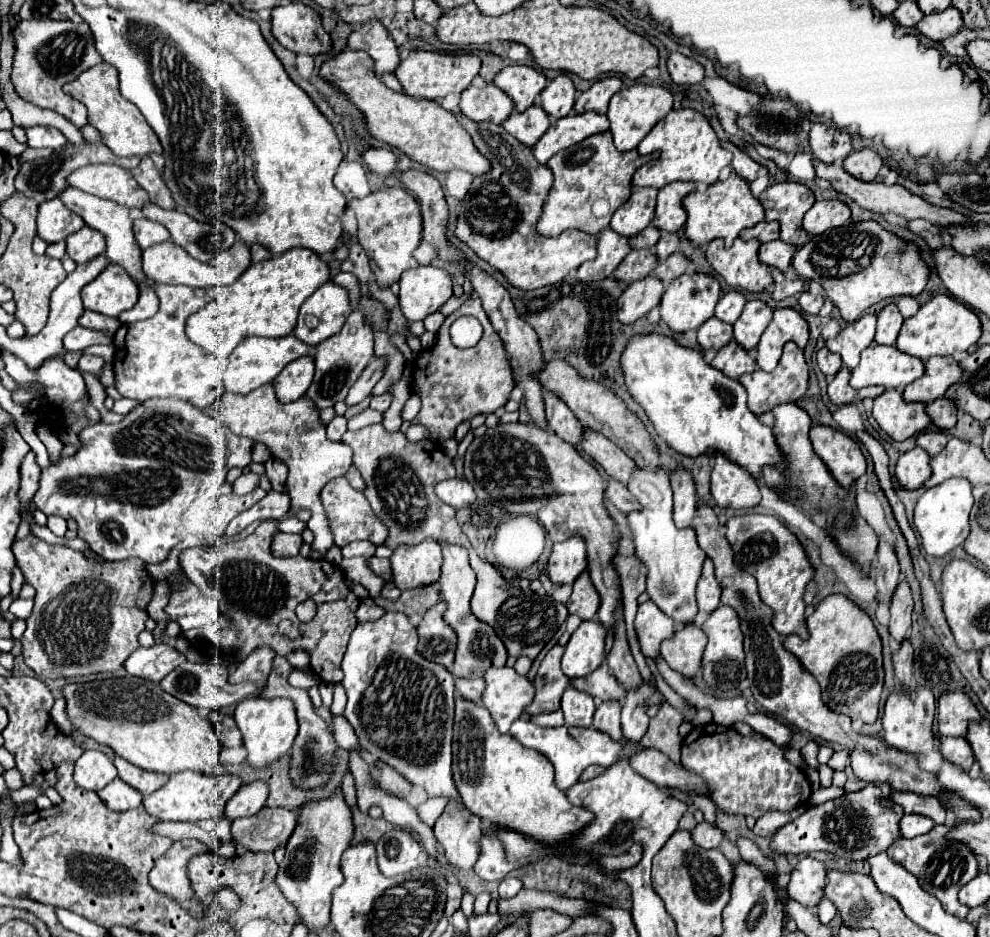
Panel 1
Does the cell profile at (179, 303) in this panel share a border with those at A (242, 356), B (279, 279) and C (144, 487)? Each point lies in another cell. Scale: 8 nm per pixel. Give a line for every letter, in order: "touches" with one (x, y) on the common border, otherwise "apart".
A: touches (223, 378)
B: touches (190, 339)
C: touches (171, 397)

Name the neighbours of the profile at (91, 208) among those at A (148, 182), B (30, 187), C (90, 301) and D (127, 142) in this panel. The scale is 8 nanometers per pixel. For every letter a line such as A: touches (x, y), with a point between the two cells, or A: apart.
A: apart
B: touches (61, 190)
C: touches (126, 271)
D: apart

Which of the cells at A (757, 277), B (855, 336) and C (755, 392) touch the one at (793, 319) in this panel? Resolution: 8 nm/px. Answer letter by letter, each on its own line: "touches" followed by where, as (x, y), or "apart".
A: apart
B: apart
C: touches (781, 354)

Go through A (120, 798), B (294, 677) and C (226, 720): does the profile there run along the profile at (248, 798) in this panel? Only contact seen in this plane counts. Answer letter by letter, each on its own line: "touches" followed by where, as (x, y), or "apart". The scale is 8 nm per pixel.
A: apart
B: apart
C: apart

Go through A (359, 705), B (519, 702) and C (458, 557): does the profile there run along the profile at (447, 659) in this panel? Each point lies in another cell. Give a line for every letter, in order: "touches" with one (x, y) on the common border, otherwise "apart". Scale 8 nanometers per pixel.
A: touches (424, 656)
B: apart
C: touches (454, 630)

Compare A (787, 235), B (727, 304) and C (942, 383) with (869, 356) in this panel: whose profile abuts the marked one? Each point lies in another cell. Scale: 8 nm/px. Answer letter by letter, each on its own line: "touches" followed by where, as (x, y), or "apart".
A: apart
B: apart
C: touches (916, 379)

